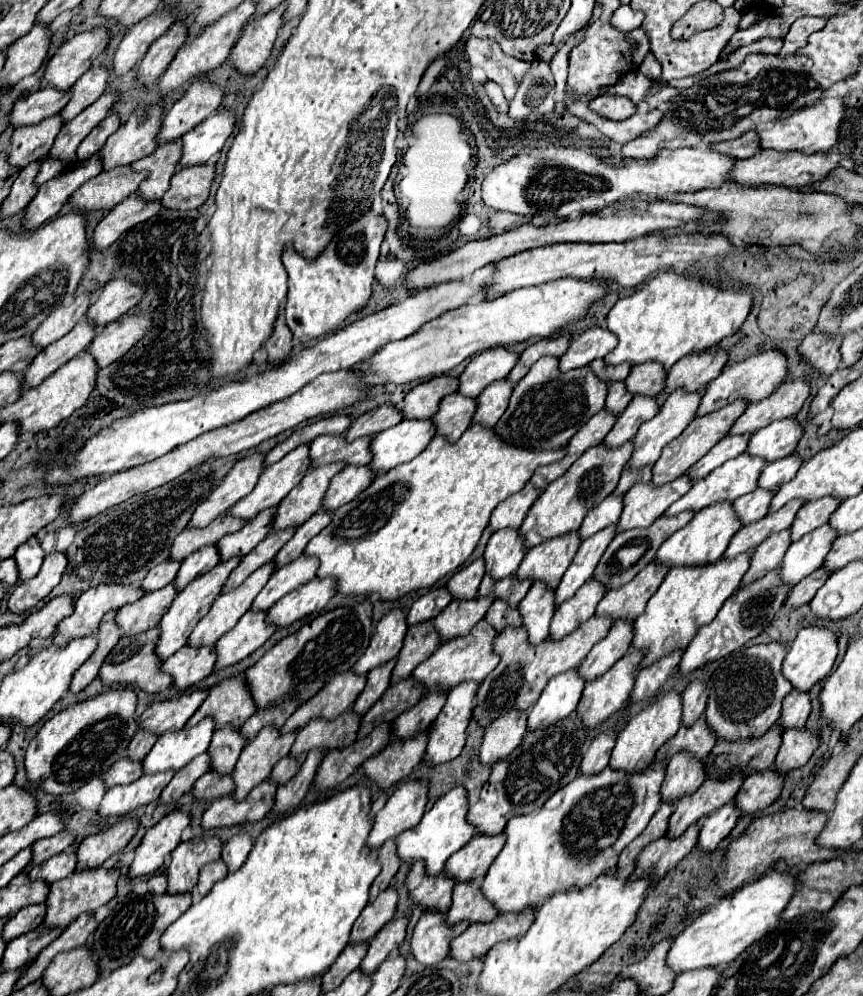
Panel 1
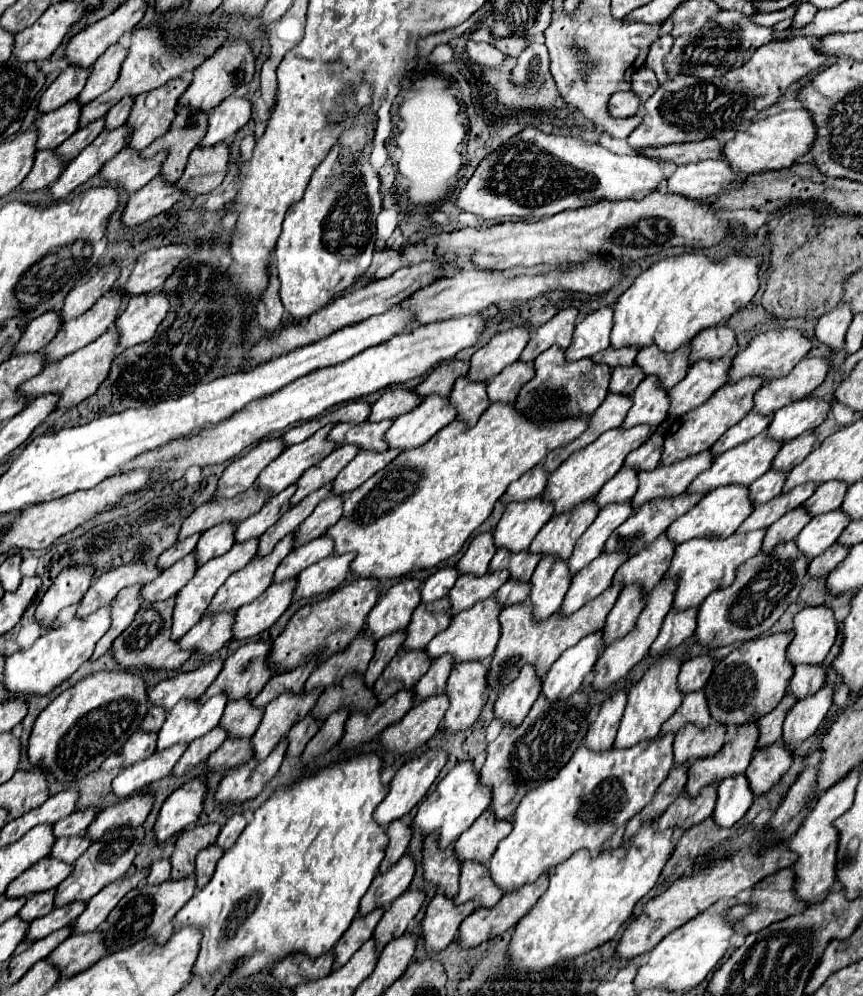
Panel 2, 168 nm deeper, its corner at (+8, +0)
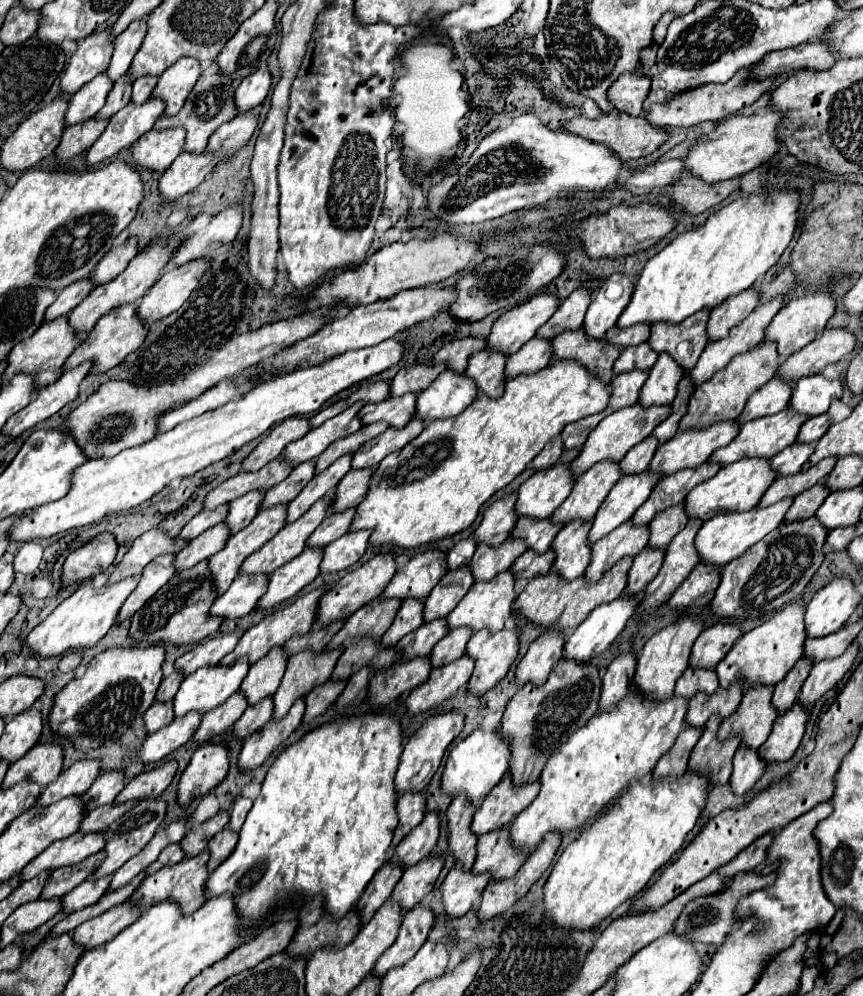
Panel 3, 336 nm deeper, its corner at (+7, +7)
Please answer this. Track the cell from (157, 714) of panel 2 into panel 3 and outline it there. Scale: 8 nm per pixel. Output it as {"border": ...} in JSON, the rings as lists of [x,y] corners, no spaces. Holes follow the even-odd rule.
{"border":[[[171,673],[169,677],[165,677],[159,685],[155,703],[169,703],[173,699],[173,695],[177,693],[177,687],[181,681],[183,681],[183,675],[177,675],[177,673]]]}

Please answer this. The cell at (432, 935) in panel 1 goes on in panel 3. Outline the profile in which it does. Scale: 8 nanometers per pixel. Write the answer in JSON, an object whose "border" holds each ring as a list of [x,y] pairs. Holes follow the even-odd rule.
{"border":[[[455,865],[441,883],[445,917],[449,919],[463,917],[477,903],[487,881],[489,875],[473,875],[469,871],[463,871],[461,865]]]}

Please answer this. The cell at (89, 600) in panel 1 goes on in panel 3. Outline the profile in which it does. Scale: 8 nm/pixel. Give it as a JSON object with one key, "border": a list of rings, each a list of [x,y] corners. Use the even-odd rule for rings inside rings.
{"border":[[[147,531],[133,541],[131,549],[125,553],[123,561],[109,575],[107,583],[117,583],[125,577],[139,575],[145,569],[145,565],[151,563],[155,557],[165,553],[179,553],[183,547],[185,543],[177,543],[177,539],[169,539],[169,535],[165,535],[163,531]]]}

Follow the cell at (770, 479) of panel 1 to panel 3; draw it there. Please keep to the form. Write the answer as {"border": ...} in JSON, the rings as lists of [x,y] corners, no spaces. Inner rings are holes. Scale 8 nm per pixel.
{"border":[[[827,413],[807,419],[801,425],[801,429],[799,429],[797,443],[813,443],[813,441],[819,441],[823,437],[823,433],[827,431],[827,427],[829,427],[829,415]]]}

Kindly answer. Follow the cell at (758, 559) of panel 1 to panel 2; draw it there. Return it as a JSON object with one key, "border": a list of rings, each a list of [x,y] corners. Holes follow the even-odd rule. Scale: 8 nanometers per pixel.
{"border":[[[798,506],[792,512],[786,512],[780,520],[776,520],[768,528],[762,550],[772,550],[776,544],[796,538],[796,534],[800,534],[800,530],[808,524],[808,518],[810,518],[810,514],[808,514],[808,510],[804,510],[804,506]]]}

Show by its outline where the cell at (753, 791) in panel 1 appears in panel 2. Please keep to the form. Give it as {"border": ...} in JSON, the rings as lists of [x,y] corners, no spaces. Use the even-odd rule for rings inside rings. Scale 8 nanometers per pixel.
{"border":[[[774,742],[772,746],[756,748],[754,758],[746,770],[746,778],[750,782],[750,788],[756,796],[768,792],[782,774],[792,764],[792,752],[784,742]]]}

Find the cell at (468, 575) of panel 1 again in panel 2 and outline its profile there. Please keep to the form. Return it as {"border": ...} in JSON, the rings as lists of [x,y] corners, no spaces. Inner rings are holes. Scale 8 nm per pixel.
{"border":[[[492,530],[482,532],[470,542],[468,550],[464,552],[464,556],[458,562],[458,570],[462,574],[482,576],[488,572],[488,566],[490,566],[490,560],[494,558],[494,554],[496,554],[496,546],[492,542]]]}

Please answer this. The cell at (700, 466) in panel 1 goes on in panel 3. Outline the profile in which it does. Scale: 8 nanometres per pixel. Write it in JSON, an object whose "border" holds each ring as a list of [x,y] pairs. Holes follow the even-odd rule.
{"border":[[[773,377],[773,381],[765,383],[759,391],[755,391],[749,397],[743,413],[737,417],[737,423],[745,425],[747,421],[779,413],[787,407],[789,397],[791,397],[791,385],[781,381],[779,377]]]}

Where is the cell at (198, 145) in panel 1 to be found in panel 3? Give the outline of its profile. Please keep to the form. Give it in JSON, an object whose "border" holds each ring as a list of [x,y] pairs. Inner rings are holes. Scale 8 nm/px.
{"border":[[[259,69],[249,77],[245,77],[235,91],[233,103],[237,107],[237,113],[245,113],[261,105],[269,93],[269,87],[271,87],[271,75],[267,69]]]}

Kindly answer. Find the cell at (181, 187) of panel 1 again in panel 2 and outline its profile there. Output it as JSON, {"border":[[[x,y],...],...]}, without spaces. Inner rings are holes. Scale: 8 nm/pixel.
{"border":[[[230,144],[194,148],[182,178],[176,182],[186,194],[204,194],[218,188],[226,176],[230,160]]]}

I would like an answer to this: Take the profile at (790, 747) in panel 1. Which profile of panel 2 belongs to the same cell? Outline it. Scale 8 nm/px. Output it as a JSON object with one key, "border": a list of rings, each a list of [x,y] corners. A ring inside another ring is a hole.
{"border":[[[824,684],[816,694],[810,698],[802,698],[794,704],[784,720],[784,734],[782,740],[790,746],[794,742],[804,742],[810,734],[814,734],[824,720],[830,704],[832,704],[834,688]]]}

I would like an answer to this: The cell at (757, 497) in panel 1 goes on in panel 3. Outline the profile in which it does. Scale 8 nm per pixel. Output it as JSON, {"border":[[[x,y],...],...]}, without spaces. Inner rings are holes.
{"border":[[[793,443],[779,455],[771,459],[771,467],[777,471],[777,475],[787,477],[801,471],[801,465],[811,457],[811,451],[815,449],[815,443]]]}

